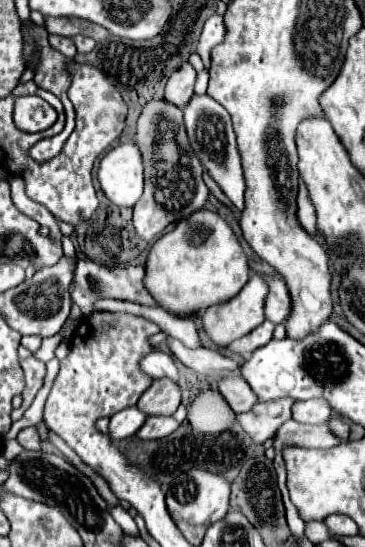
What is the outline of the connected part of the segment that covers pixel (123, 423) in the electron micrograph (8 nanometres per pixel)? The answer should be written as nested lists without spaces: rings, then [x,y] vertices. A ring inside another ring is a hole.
[[[127,407],[125,411],[119,411],[111,417],[109,423],[109,437],[113,441],[121,441],[125,437],[131,437],[137,433],[137,429],[143,425],[147,417],[137,407]]]

